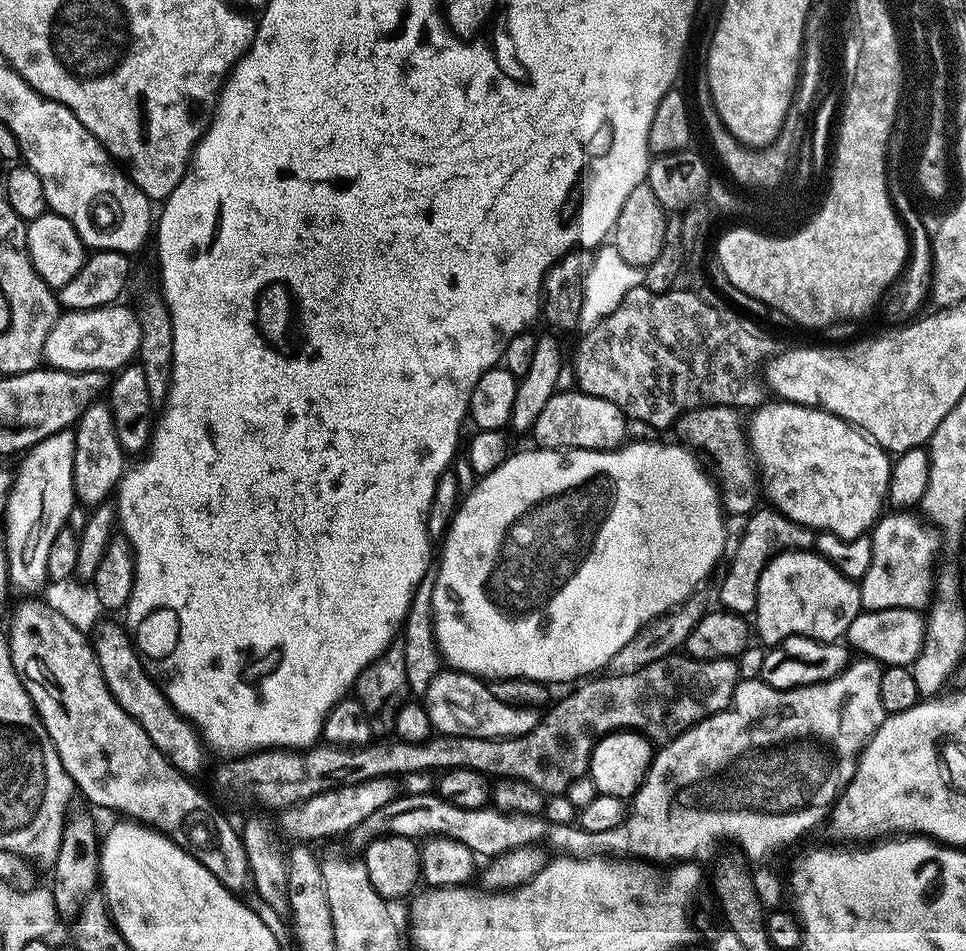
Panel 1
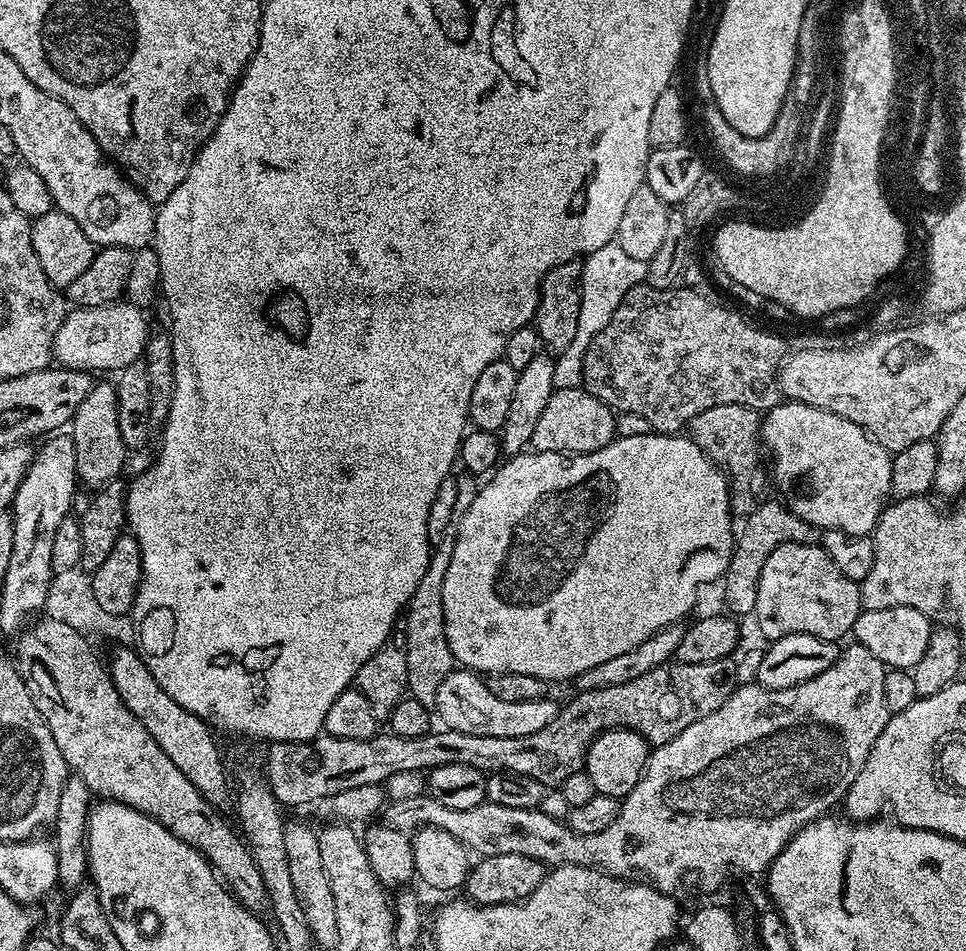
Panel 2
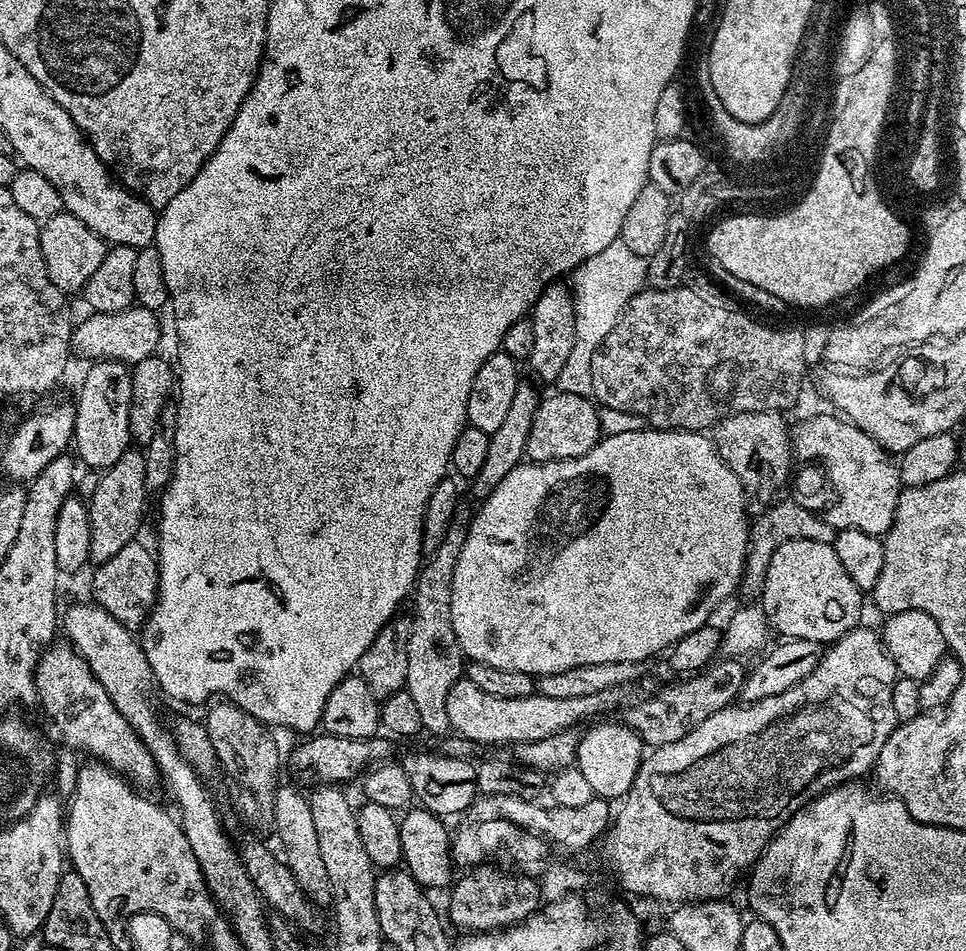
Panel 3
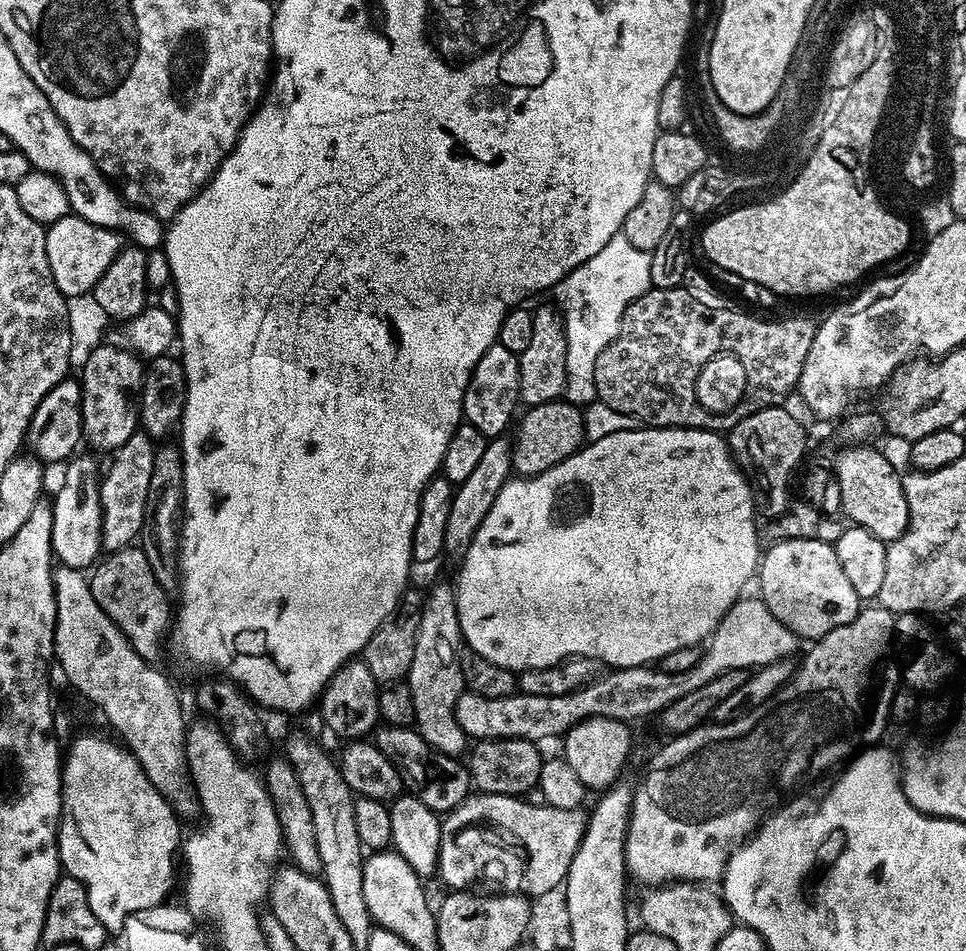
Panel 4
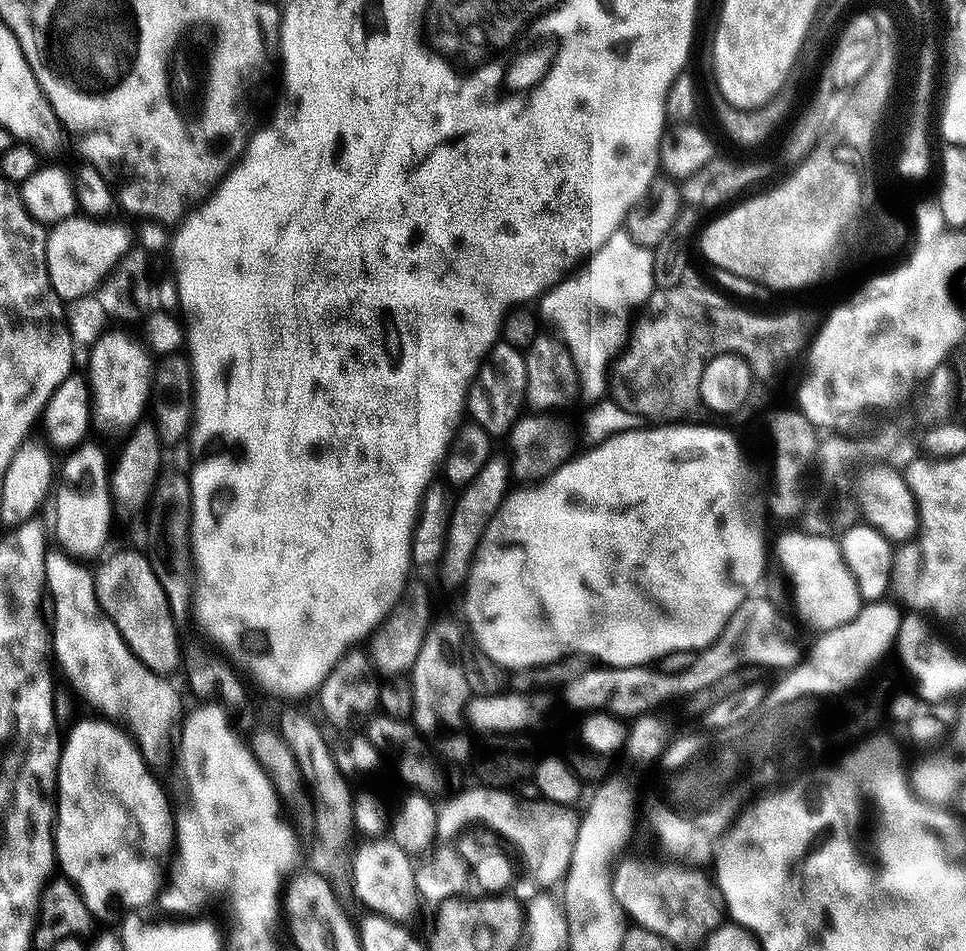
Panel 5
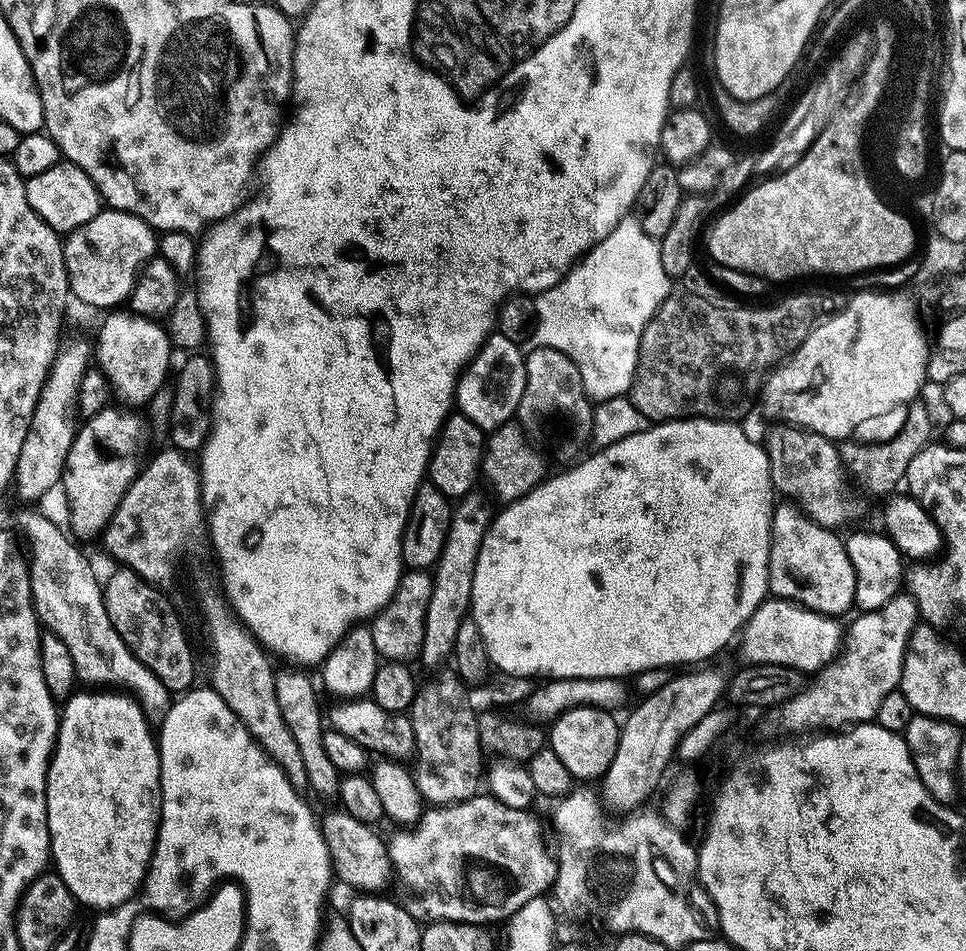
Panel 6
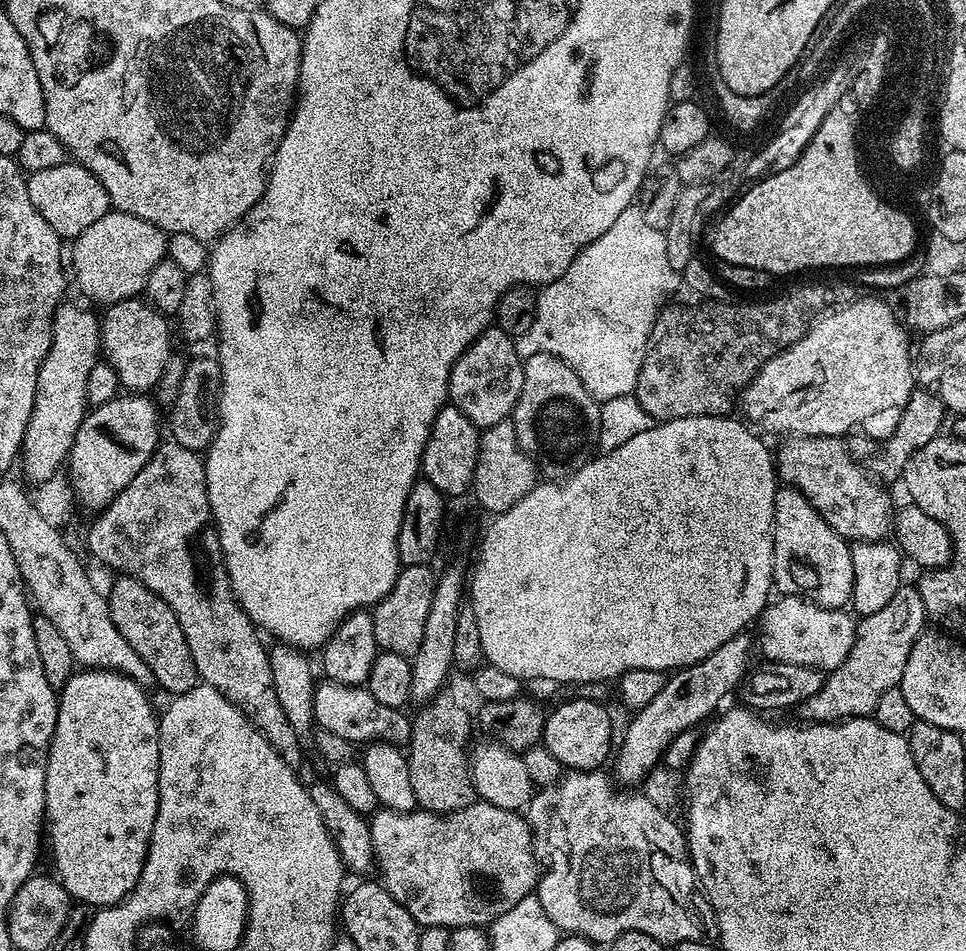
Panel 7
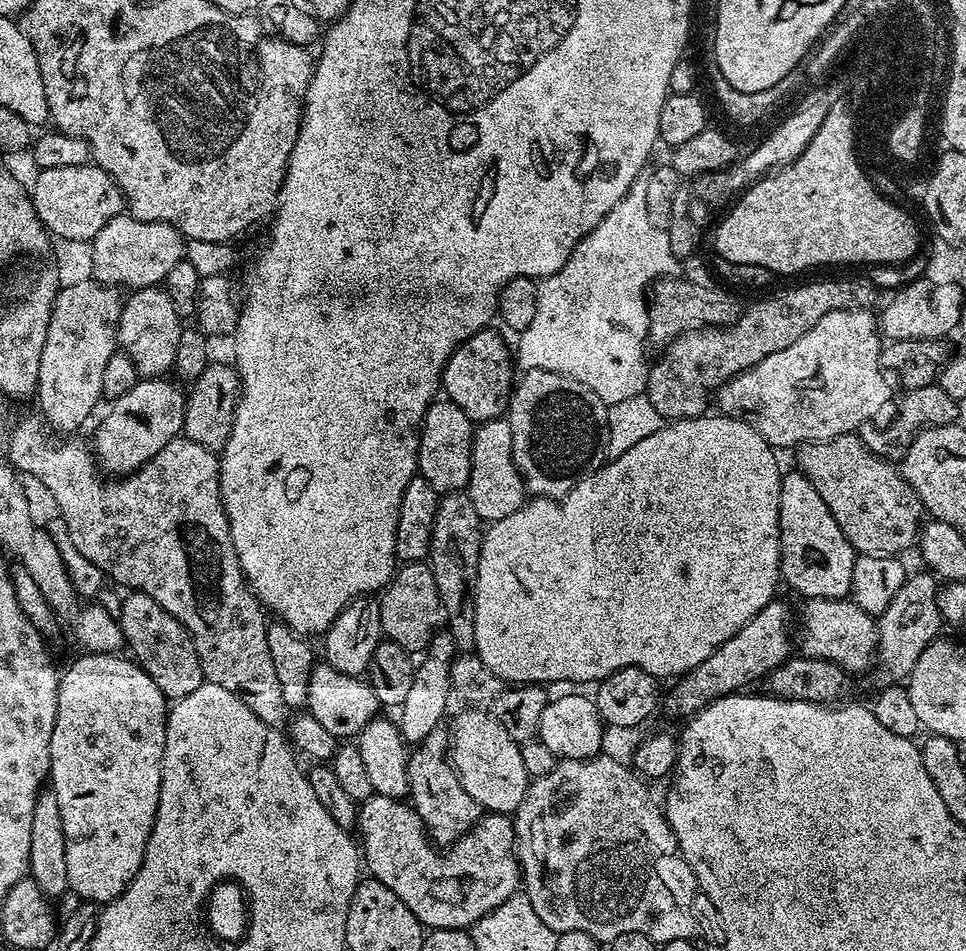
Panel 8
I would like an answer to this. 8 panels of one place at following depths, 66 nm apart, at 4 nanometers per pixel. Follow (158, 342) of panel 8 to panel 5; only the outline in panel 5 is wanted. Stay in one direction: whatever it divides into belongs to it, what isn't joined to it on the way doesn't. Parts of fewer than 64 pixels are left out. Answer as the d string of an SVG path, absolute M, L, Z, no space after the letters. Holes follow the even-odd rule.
M116 326L113 332L104 332L96 341L92 344L92 353L88 356L88 372L86 371L86 379L89 387L92 389L92 414L97 425L105 424L108 428L124 428L123 430L131 429L132 425L139 424L141 420L145 419L146 412L144 412L144 407L149 407L150 397L154 392L154 360L152 364L152 359L154 359L153 353L143 339L135 340L128 332L123 332L123 327Z

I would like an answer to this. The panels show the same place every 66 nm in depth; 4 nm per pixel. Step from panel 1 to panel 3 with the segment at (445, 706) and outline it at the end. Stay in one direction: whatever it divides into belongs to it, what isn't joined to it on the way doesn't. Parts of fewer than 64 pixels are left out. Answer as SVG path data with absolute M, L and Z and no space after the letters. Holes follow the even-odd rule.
M461 678L454 686L450 686L450 694L446 694L446 714L450 718L451 731L472 740L477 746L515 746L575 729L575 724L583 716L596 716L616 707L619 709L625 703L624 692L623 687L618 687L598 690L598 694L589 694L587 698L546 698L539 694L526 698L494 698L494 694L486 694L478 690L474 682Z

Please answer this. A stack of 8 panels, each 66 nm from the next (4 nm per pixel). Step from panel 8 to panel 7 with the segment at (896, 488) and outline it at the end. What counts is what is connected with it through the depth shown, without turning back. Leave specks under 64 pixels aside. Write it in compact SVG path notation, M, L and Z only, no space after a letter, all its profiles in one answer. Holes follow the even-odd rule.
M789 435L788 440L780 449L775 449L774 463L779 476L789 488L797 488L812 505L816 507L818 514L827 524L833 528L839 536L849 542L861 540L883 541L884 536L893 531L894 528L894 507L892 500L888 497L889 489L885 485L875 481L869 476L859 463L852 461L845 442L839 436L793 436Z

